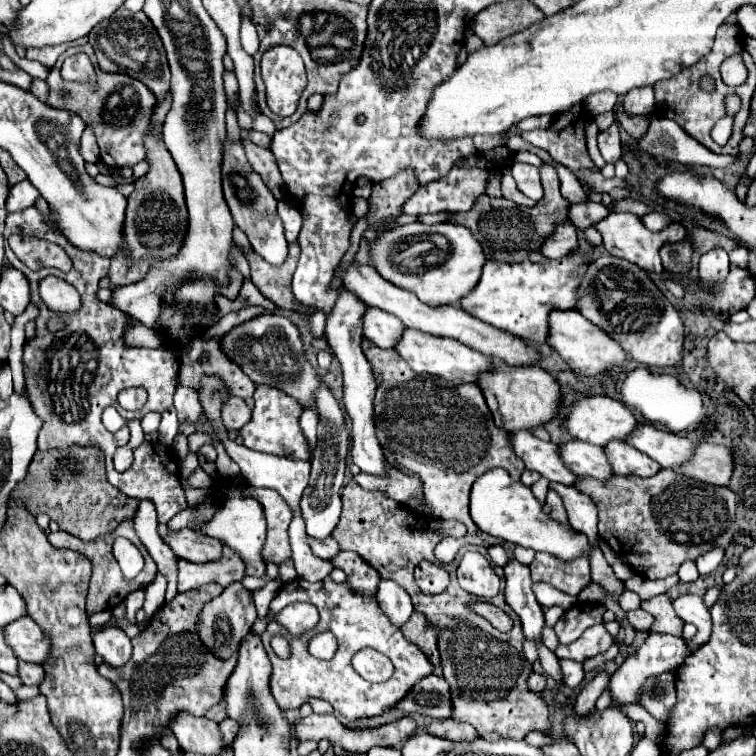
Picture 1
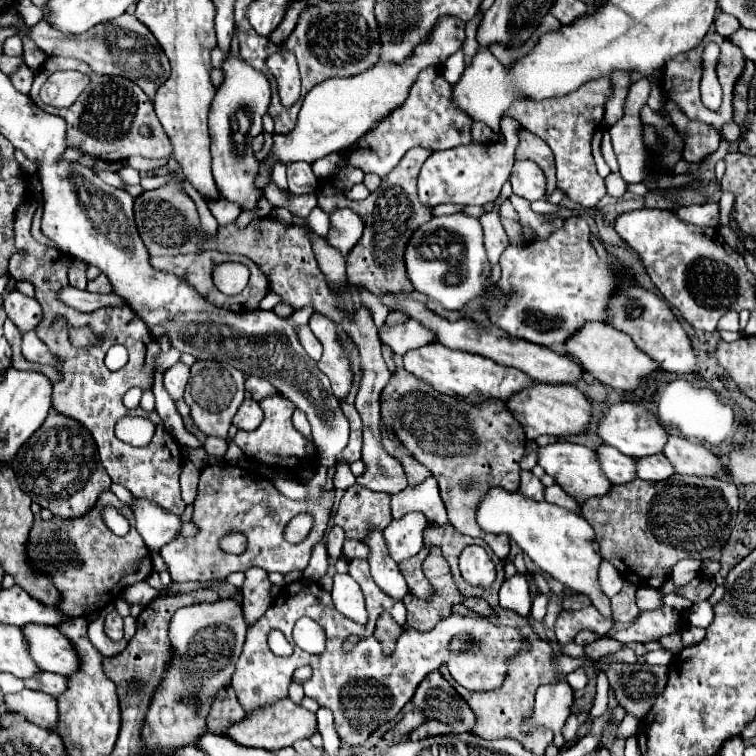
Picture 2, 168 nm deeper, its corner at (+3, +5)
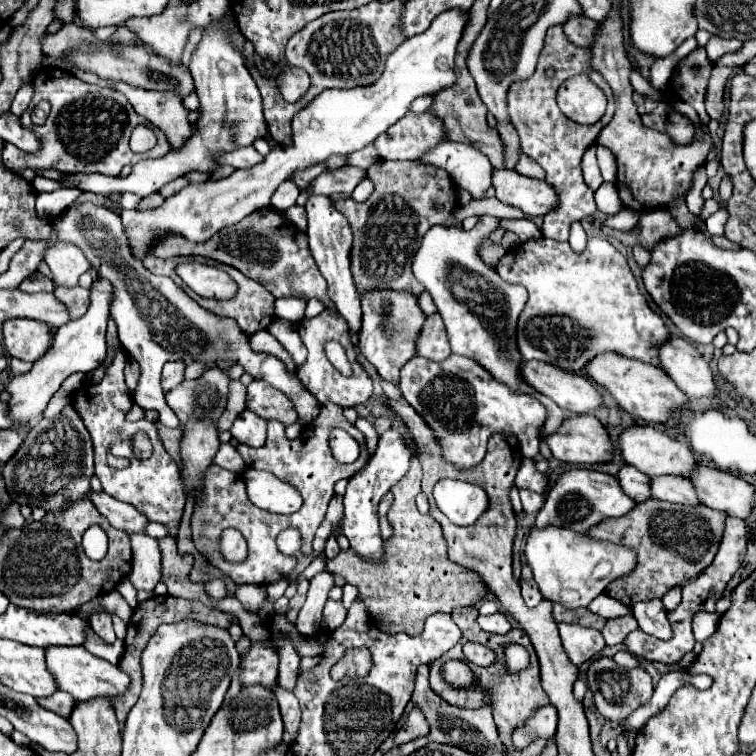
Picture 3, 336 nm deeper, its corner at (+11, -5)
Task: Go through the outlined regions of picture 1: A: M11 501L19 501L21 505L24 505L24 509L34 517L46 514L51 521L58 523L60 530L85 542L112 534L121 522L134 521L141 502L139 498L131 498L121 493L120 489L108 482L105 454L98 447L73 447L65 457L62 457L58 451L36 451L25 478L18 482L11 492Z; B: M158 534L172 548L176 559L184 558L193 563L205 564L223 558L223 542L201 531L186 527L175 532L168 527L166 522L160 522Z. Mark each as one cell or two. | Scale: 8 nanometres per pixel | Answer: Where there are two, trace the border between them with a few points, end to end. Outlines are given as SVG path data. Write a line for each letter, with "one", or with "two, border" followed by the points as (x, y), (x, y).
A: one
B: one

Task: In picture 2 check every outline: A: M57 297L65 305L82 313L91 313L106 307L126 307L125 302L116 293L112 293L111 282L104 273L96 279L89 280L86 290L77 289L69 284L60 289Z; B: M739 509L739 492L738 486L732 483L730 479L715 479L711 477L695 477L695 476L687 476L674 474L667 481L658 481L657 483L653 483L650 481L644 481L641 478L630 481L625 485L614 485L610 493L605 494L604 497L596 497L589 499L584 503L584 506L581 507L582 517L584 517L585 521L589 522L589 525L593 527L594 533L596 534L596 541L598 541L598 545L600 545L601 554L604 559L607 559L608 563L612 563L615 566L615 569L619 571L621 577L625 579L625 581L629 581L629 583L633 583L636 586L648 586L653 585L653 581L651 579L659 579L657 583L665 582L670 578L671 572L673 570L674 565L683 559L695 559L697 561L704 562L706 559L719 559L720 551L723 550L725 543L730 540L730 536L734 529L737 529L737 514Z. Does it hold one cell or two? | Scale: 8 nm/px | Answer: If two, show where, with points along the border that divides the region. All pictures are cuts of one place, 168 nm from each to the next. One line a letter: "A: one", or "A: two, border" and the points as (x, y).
A: two, border (86, 291), (99, 292), (111, 292)
B: one

